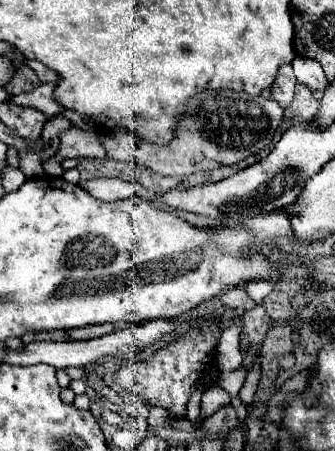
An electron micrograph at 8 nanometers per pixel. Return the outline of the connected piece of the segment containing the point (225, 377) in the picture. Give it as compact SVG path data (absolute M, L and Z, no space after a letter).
M237 368L237 370L231 370L231 372L221 372L221 376L219 376L219 386L221 386L223 390L227 390L229 396L237 396L239 390L243 388L245 376L247 376L247 370L245 370L245 368Z

